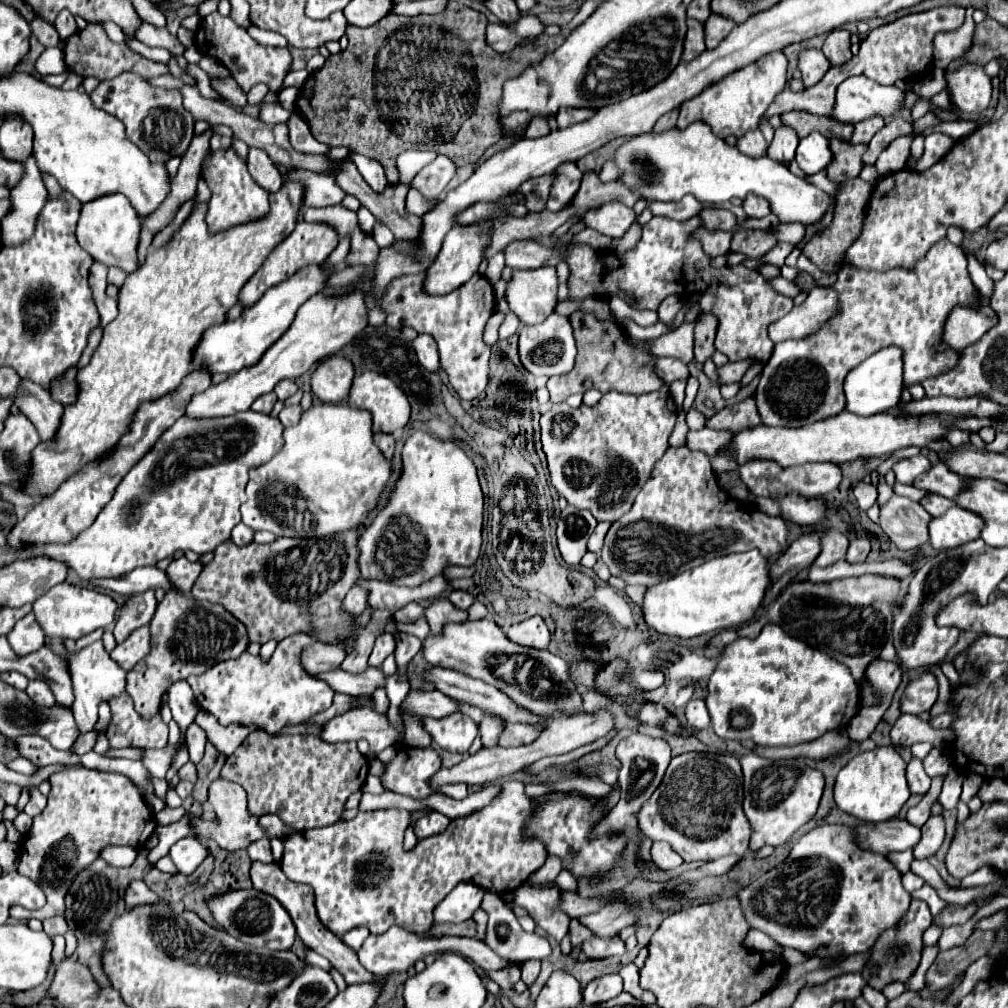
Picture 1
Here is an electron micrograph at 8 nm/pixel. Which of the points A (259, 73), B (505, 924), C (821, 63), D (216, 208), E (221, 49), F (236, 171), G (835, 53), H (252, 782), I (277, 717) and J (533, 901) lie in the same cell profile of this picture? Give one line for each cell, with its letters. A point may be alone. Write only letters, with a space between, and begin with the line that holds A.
A E
B
C
D F
G
H
I
J

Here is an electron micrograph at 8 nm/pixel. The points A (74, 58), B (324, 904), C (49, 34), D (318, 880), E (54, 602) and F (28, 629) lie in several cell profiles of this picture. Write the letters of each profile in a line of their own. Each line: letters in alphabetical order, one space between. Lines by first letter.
A
B D
C
E
F

